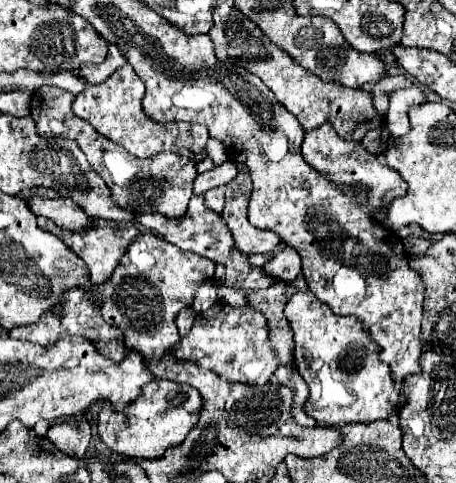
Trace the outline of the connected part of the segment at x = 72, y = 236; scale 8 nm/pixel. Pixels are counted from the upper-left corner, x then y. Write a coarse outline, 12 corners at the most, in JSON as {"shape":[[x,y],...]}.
{"shape":[[52,220],[56,234],[88,264],[90,280],[106,282],[126,254],[136,226],[70,232]]}

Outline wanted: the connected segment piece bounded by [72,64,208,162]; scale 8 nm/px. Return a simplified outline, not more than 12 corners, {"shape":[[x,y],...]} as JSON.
{"shape":[[126,64],[72,102],[98,134],[150,158],[206,158],[206,126],[154,122]]}

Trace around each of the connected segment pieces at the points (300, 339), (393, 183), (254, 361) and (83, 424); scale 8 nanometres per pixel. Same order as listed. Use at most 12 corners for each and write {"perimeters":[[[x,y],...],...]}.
{"perimeters":[[[308,290],[284,312],[320,426],[388,420],[404,398],[360,320]],[[332,126],[304,136],[304,160],[340,188],[368,186],[370,206],[406,192],[396,170]],[[216,302],[176,358],[266,384],[278,366],[266,318]],[[86,420],[54,424],[45,435],[58,450],[82,458],[90,444]]]}

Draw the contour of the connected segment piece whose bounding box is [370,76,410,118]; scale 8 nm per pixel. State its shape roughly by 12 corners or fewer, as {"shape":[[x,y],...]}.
{"shape":[[406,76],[380,78],[370,94],[376,112],[388,112],[388,94],[406,88]]}

